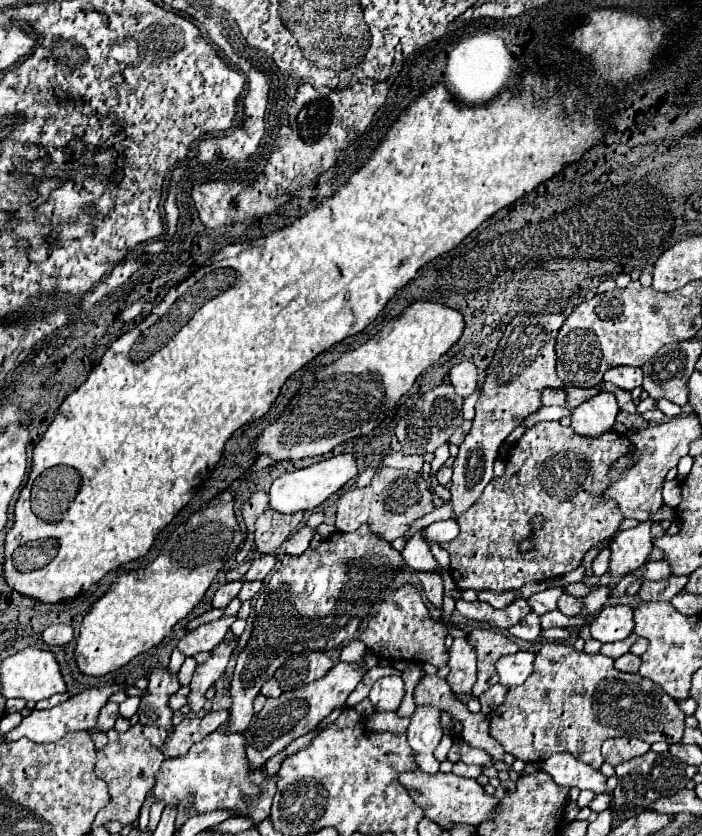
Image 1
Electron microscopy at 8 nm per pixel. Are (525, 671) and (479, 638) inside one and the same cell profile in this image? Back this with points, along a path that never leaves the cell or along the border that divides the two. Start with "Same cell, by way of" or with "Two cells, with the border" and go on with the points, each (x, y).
Two cells, with the border (499, 682), (499, 675), (496, 671), (497, 662), (501, 660), (503, 656), (516, 654), (519, 650)

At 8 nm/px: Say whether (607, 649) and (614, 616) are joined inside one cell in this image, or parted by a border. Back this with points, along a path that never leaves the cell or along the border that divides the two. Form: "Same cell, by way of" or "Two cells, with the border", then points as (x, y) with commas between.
Two cells, with the border (603, 644), (624, 640), (626, 639), (626, 637), (629, 637), (633, 632)

